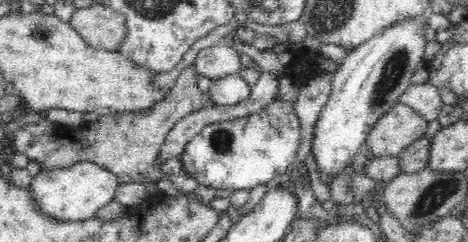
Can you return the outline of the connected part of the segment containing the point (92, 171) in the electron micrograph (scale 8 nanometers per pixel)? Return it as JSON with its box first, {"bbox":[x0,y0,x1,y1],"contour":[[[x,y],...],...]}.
{"bbox":[29,162,122,221],"contour":[[[79,162],[72,168],[62,168],[55,171],[40,171],[29,185],[32,195],[48,215],[63,221],[83,221],[92,218],[95,212],[114,202],[122,181],[115,172],[91,162]]]}

